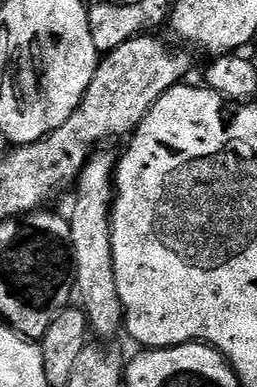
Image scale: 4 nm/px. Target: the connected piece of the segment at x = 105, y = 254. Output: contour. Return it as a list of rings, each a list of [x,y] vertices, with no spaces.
[[[99,150],[90,157],[90,161],[84,166],[82,173],[78,175],[76,183],[73,185],[74,191],[74,209],[68,212],[68,219],[70,221],[70,229],[72,230],[72,254],[74,255],[74,286],[76,289],[76,300],[83,312],[86,313],[88,322],[90,323],[91,333],[95,337],[103,336],[104,339],[110,340],[117,332],[121,333],[124,328],[124,321],[126,319],[126,311],[120,302],[120,290],[116,290],[116,270],[114,269],[114,255],[112,254],[112,230],[110,229],[110,218],[114,210],[114,173],[116,171],[116,156],[112,153],[106,152],[110,150]]]

